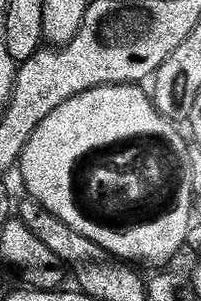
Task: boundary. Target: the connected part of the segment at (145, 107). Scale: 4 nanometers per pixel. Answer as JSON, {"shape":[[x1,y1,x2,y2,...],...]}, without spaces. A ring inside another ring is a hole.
{"shape":[[109,84,76,94,76,98,68,98,64,106,56,106,56,110,52,110,52,114,48,114,48,118,36,126,28,146,24,146,20,172,22,168,22,184,29,199,44,206,44,210,60,218,60,222,72,230,84,234,84,238,96,242,96,246,111,256,138,266,166,266,173,256,183,251,178,244,162,244,162,236,182,232,178,224,170,224,170,216,166,216,166,220,158,220,158,224,150,224,150,228,138,228,138,232,122,232,122,236,114,236,114,232,102,232,102,228,86,224,86,220,78,216,78,208,70,204,70,168,74,168,74,160,78,160,82,152,90,152,90,148,98,148,98,144,110,144,110,140,118,140,118,136,134,136,134,132,158,132,158,136,184,135,183,129,175,121,159,114,151,93,144,89,132,84]]}

